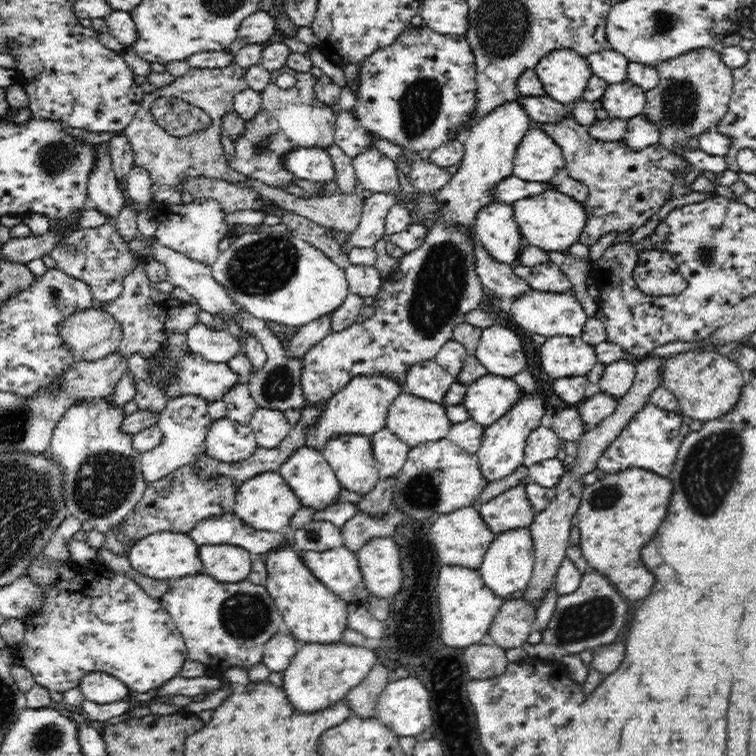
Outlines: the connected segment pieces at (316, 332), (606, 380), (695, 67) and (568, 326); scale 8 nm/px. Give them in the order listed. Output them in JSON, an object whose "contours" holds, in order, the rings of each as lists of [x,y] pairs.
{"contours":[[[[322,315],[315,321],[298,327],[289,344],[284,346],[286,347],[286,355],[288,357],[298,357],[302,360],[310,347],[329,335],[330,328],[332,328],[332,317],[330,315]]],[[[620,360],[605,366],[602,378],[597,382],[600,390],[621,399],[632,386],[636,374],[636,365],[628,360]]],[[[712,48],[692,50],[688,54],[682,54],[680,57],[661,62],[655,68],[660,78],[659,86],[645,92],[646,106],[644,106],[642,114],[658,125],[658,129],[660,129],[658,144],[671,154],[676,154],[679,158],[684,159],[684,150],[686,150],[687,144],[692,137],[714,129],[717,122],[720,122],[720,119],[726,114],[729,100],[733,94],[733,70],[722,62],[718,49]]],[[[532,289],[528,293],[515,298],[507,307],[512,314],[512,320],[533,334],[541,334],[542,336],[571,336],[580,337],[585,322],[588,320],[588,314],[578,301],[578,298],[571,290],[568,292],[540,292]]]]}

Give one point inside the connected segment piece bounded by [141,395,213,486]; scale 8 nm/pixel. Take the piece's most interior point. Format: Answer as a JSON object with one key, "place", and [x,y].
{"place":[184,420]}

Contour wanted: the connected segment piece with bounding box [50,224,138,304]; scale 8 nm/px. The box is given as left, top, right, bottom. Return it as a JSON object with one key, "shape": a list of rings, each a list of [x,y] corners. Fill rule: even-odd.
{"shape":[[[114,224],[78,229],[64,238],[50,255],[58,269],[88,283],[92,298],[101,304],[112,302],[122,294],[125,276],[138,264],[136,255],[128,248],[128,242],[120,236]]]}

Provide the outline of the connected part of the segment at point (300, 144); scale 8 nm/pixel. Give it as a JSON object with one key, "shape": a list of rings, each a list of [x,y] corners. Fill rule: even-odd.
{"shape":[[[288,65],[271,72],[271,82],[261,93],[261,110],[256,113],[252,122],[245,124],[245,129],[234,143],[236,156],[228,157],[229,165],[245,178],[260,181],[266,186],[282,189],[284,184],[293,184],[295,176],[286,170],[282,160],[291,152],[300,148],[328,149],[335,143],[334,130],[337,116],[331,106],[316,97],[317,82],[311,73],[300,73]],[[290,74],[296,78],[296,84],[288,90],[282,90],[275,83],[278,76]]]}

